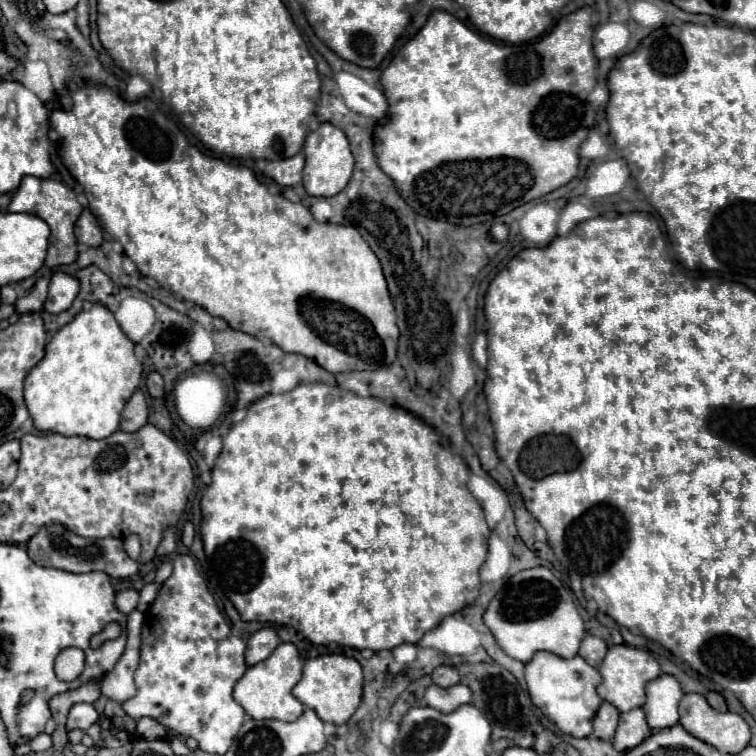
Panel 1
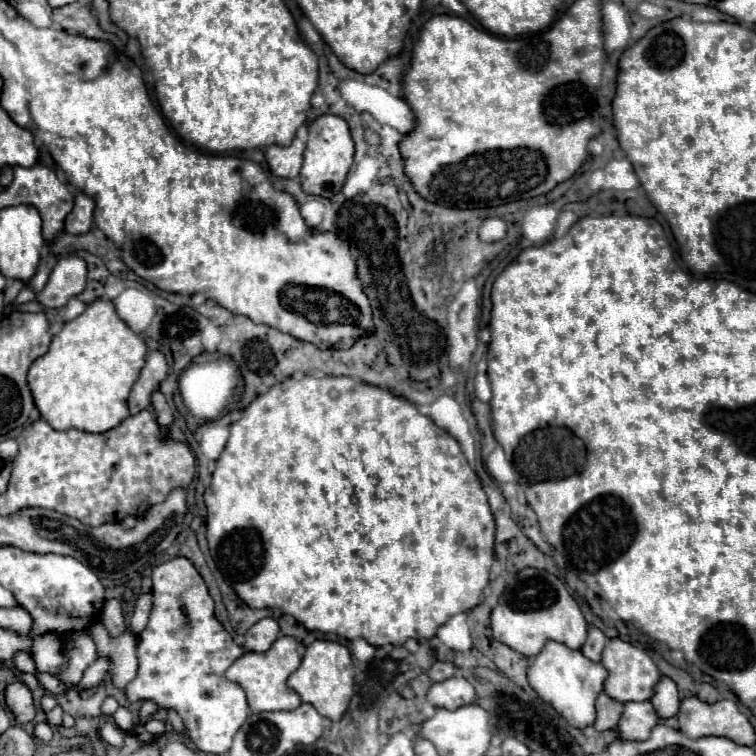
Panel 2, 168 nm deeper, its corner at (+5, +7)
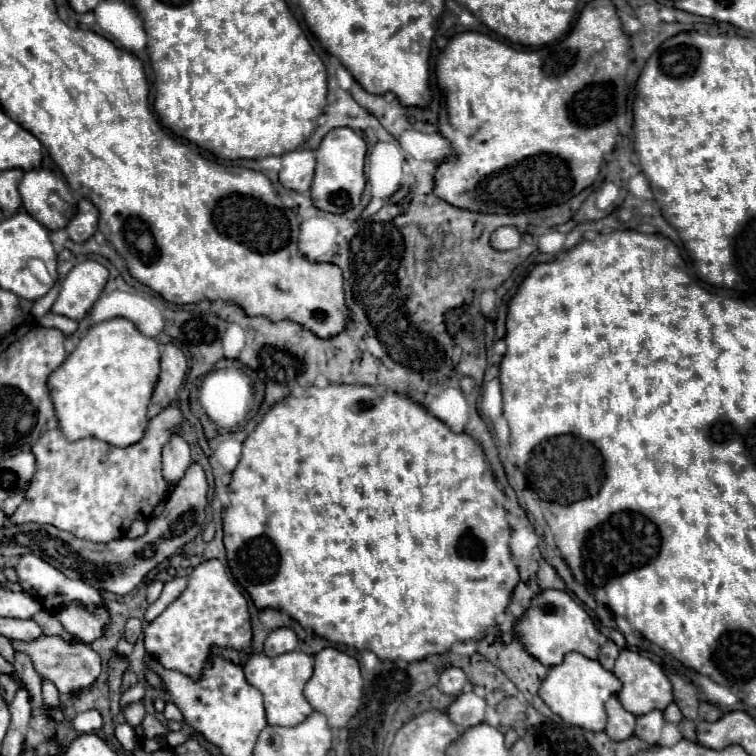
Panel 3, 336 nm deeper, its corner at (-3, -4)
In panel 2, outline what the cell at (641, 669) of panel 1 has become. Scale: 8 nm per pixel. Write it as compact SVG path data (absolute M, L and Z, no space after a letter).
M612 638L602 652L602 666L608 670L608 678L604 682L604 692L610 698L626 704L626 702L650 700L654 696L654 686L660 680L660 672L658 672L656 664L652 662L652 658L642 648L636 648L620 638Z

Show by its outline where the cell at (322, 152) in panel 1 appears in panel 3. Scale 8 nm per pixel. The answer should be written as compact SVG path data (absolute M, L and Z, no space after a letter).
M350 127L332 129L316 149L316 169L314 169L316 173L310 189L314 207L328 213L346 213L348 209L356 207L366 185L364 157L366 157L366 143L360 133L356 133Z

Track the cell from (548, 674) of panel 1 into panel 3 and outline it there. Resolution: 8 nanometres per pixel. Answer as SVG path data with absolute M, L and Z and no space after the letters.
M568 653L560 665L548 671L538 693L542 701L550 707L550 711L560 715L566 723L582 727L586 731L604 731L606 727L604 703L610 695L618 693L620 687L622 683L614 677L614 673L600 667L598 661L586 659L580 653Z

